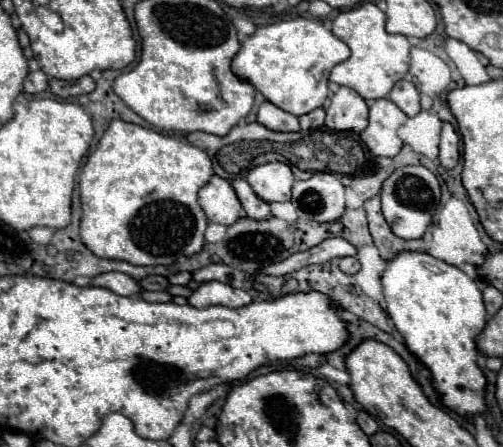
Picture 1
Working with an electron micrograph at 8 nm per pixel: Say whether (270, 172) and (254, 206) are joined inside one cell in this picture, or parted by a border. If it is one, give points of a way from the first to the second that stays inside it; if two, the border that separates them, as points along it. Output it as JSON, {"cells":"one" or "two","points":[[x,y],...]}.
{"cells":"two","points":[[245,177],[255,195],[270,204]]}

